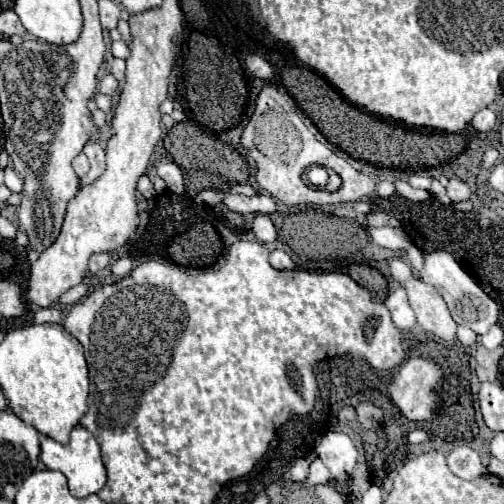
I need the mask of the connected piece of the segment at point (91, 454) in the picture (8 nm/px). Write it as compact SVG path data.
M76 426L70 434L70 442L68 444L60 444L48 436L44 436L40 440L40 460L44 462L46 468L50 470L58 470L62 472L66 478L68 478L68 488L70 488L70 494L76 496L76 498L84 498L84 496L90 496L90 494L96 494L104 484L106 484L106 468L102 464L102 458L100 458L100 446L98 446L98 440L94 438L92 432L88 432L86 428L82 426Z

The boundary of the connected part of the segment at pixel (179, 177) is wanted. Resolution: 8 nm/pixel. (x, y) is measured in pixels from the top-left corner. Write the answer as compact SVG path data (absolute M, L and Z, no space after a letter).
M162 162L164 168L156 170L156 174L166 182L166 186L176 192L176 194L184 194L184 174L182 170L174 164L174 162Z

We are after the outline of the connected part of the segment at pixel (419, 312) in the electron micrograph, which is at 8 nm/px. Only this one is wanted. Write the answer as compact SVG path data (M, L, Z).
M390 260L390 272L408 290L418 326L440 340L452 342L456 338L456 322L452 320L446 302L436 292L436 288L420 282L404 260Z

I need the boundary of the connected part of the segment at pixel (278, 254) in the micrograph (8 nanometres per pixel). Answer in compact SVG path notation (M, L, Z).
M272 250L270 252L270 264L276 270L292 270L294 268L292 258L284 250Z

